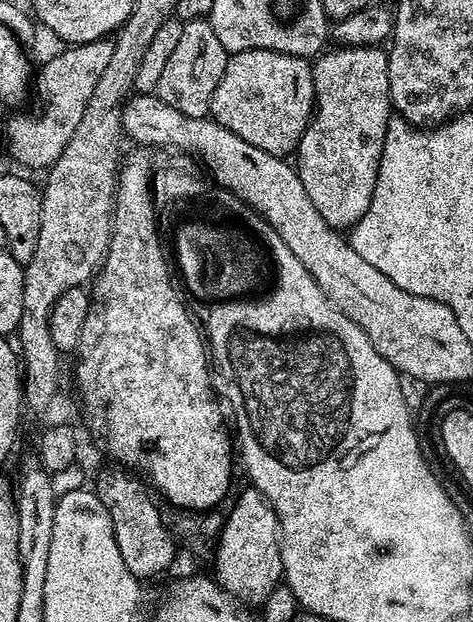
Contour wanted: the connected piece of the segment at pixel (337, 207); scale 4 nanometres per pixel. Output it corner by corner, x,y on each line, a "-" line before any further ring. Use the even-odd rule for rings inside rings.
368,45
334,47
331,50
331,53
323,52
312,65
315,106
296,150
296,168
300,183
304,183
304,191
308,191
308,199
312,199
312,207
320,211
330,228
346,231
366,214
374,188
378,186
378,168
386,142
388,119
392,116
388,53
385,48

